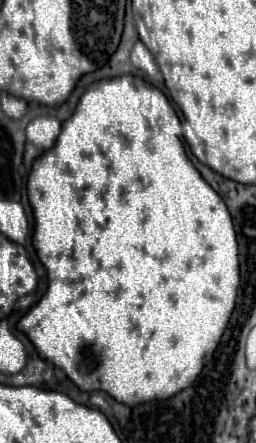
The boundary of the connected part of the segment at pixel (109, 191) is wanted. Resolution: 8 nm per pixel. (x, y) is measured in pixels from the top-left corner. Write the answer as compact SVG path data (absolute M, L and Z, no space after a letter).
M137 76L99 80L89 86L89 90L81 96L73 116L63 122L55 148L33 162L27 182L29 204L35 216L33 246L41 264L47 268L49 288L45 296L19 320L17 330L33 342L37 354L43 360L49 360L61 368L81 392L107 392L111 398L127 406L173 398L173 394L179 394L185 390L185 386L195 382L227 328L239 288L239 250L231 214L221 196L201 178L187 158L179 134L183 134L181 120L159 88Z

